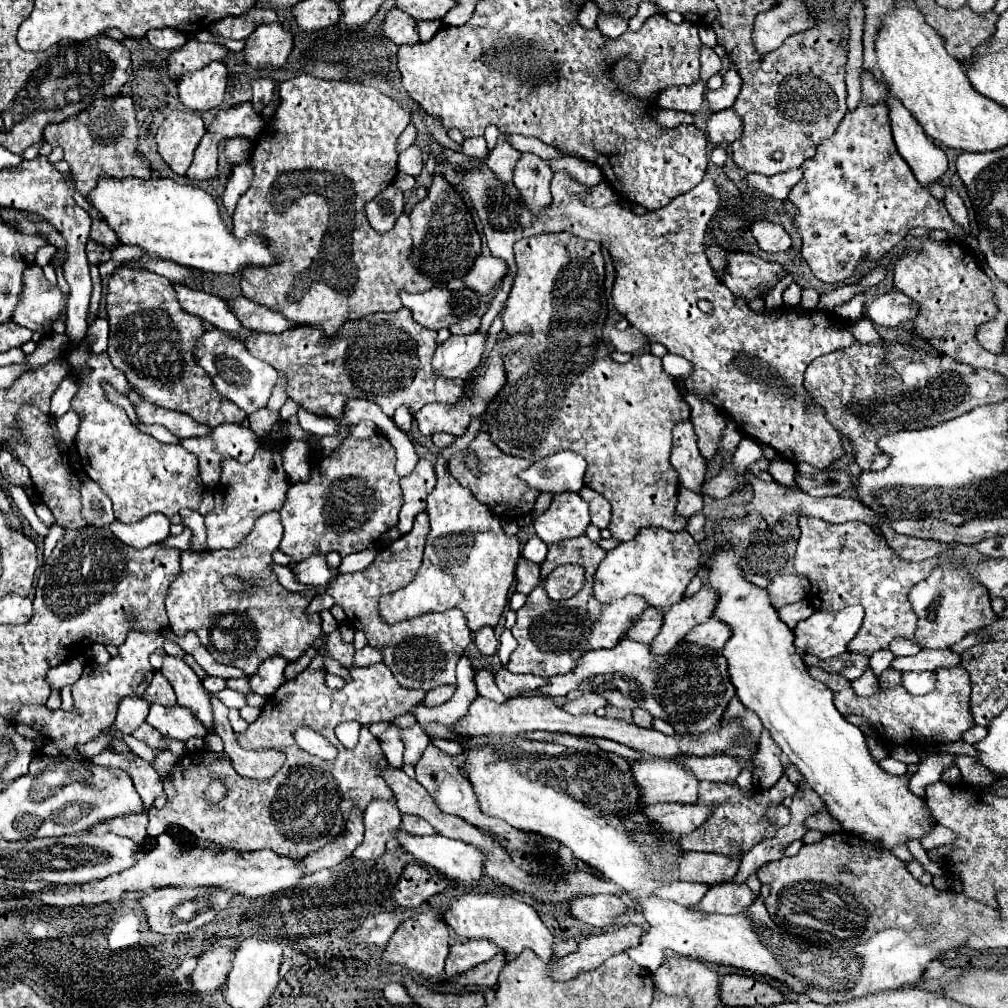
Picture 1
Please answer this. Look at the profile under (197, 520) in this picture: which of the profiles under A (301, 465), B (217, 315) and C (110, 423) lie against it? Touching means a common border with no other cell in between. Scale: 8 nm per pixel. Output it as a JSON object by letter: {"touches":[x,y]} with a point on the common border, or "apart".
{"A":"apart","B":"apart","C":{"touches":[185,507]}}

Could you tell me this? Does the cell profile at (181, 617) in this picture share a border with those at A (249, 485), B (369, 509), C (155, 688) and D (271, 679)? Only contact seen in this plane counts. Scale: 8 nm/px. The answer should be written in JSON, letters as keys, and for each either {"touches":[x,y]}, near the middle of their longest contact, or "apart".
{"A":{"touches":[244,537]},"B":{"touches":[282,529]},"C":"apart","D":{"touches":[270,657]}}

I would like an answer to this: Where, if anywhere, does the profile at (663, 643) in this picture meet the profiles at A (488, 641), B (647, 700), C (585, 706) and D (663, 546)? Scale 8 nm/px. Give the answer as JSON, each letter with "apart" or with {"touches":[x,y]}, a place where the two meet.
{"A":"apart","B":{"touches":[667,652]},"C":"apart","D":{"touches":[675,603]}}

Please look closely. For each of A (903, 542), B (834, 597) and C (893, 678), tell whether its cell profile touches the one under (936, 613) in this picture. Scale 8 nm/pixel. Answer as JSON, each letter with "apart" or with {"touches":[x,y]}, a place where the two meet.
{"A":{"touches":[945,550]},"B":{"touches":[910,602]},"C":"apart"}

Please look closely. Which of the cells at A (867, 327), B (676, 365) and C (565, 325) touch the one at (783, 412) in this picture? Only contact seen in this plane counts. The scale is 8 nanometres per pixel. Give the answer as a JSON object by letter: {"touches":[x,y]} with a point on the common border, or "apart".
{"A":{"touches":[851,332]},"B":{"touches":[685,359]},"C":{"touches":[554,232]}}

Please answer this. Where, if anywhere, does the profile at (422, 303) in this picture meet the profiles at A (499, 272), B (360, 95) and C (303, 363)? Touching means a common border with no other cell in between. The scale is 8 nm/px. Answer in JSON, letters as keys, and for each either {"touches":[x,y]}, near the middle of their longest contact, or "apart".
{"A":{"touches":[473,290]},"B":{"touches":[411,292]},"C":{"touches":[417,321]}}

